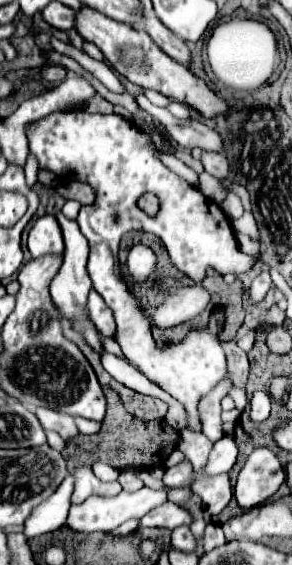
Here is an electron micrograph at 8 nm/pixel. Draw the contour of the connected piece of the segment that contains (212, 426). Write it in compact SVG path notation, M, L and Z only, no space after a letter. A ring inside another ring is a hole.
M223 380L215 390L204 396L198 405L200 420L203 425L203 432L215 443L223 436L221 419L221 399L228 393L232 386L231 381Z

